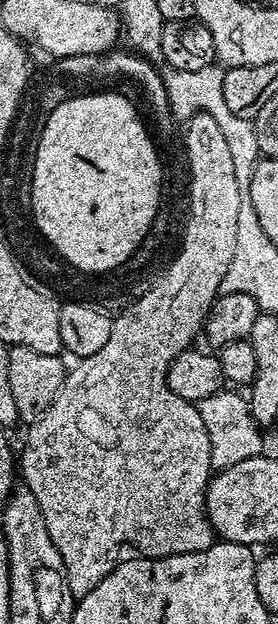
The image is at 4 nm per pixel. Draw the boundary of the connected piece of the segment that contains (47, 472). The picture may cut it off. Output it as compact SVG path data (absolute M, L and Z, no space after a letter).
M197 113L185 122L186 125L186 161L190 164L188 179L194 182L193 221L190 221L189 236L186 237L185 252L179 257L174 269L158 282L157 289L146 294L140 302L131 305L114 317L112 336L108 343L96 351L96 355L88 355L77 362L78 365L67 372L64 383L60 387L60 395L29 426L26 442L20 449L20 477L25 485L36 495L36 503L40 503L40 511L44 515L44 523L48 527L48 535L52 535L52 543L56 543L56 551L60 551L60 559L64 563L64 571L68 579L68 587L74 598L88 595L100 579L104 579L120 563L131 561L137 557L167 557L168 555L188 555L196 551L208 551L216 540L214 528L206 517L206 486L210 484L212 470L212 443L208 443L208 431L204 427L204 419L200 419L197 404L180 399L176 391L168 385L168 367L186 349L195 344L194 336L203 332L206 324L206 314L210 306L220 296L218 288L220 279L228 272L228 263L232 263L232 251L236 251L236 218L240 212L240 203L244 199L244 190L238 186L236 167L232 164L232 151L228 147L228 139L224 139L224 131L220 131L220 123L207 113Z

